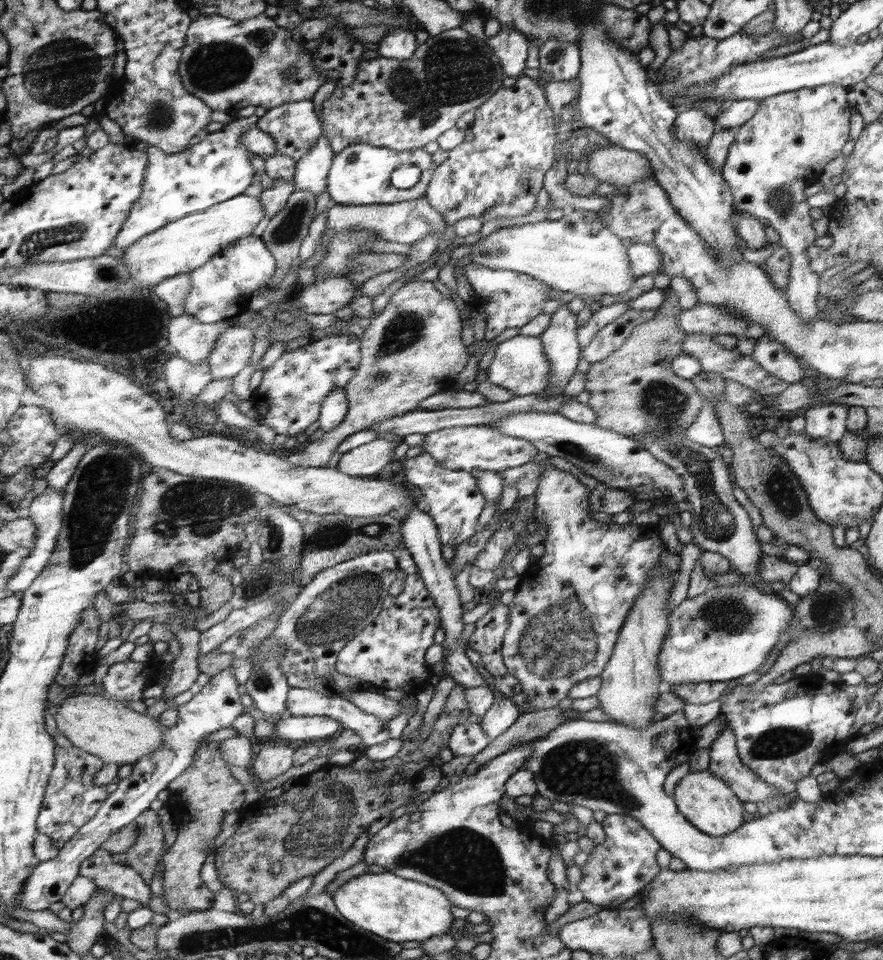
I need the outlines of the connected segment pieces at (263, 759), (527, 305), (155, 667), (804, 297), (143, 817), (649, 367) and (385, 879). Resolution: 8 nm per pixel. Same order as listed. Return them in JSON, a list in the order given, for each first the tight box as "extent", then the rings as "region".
[{"extent":[251,742,294,781],"region":[[[266,742],[264,748],[256,754],[251,765],[251,774],[256,781],[272,780],[284,774],[292,766],[294,748],[284,742]]]},{"extent":[465,262,548,341],"region":[[[474,262],[468,263],[465,267],[468,283],[474,291],[474,303],[469,303],[470,308],[473,304],[481,304],[487,314],[487,326],[485,339],[492,341],[505,330],[511,328],[521,328],[528,324],[533,318],[542,314],[541,304],[548,300],[546,285],[538,280],[512,272],[512,270],[490,270],[486,266],[478,266]]]},{"extent":[102,655,161,703],"region":[[[155,655],[144,663],[129,658],[127,661],[110,665],[102,680],[104,697],[123,703],[129,700],[144,701],[144,690],[158,683],[161,673],[158,657]]]},{"extent":[720,84,851,322],"region":[[[824,84],[824,86],[800,88],[794,92],[784,92],[784,94],[762,99],[756,114],[736,129],[733,143],[728,149],[725,163],[720,171],[731,189],[736,212],[754,216],[758,220],[767,220],[768,226],[778,232],[780,236],[778,246],[784,248],[790,256],[790,275],[785,299],[790,308],[795,310],[795,313],[805,322],[813,322],[819,318],[816,301],[819,298],[820,276],[810,271],[810,258],[806,255],[806,250],[814,245],[817,236],[810,217],[811,207],[803,192],[806,186],[818,180],[828,162],[832,162],[834,158],[842,154],[842,148],[849,140],[851,112],[849,91],[848,87]]]},{"extent":[123,809,167,885],"region":[[[151,809],[140,814],[134,823],[138,825],[138,845],[127,848],[123,854],[126,854],[127,866],[139,872],[146,884],[150,885],[158,861],[164,849],[167,849],[164,848],[163,828],[157,812]]]},{"extent":[585,301,705,439],"region":[[[677,301],[659,306],[656,316],[634,328],[624,345],[608,358],[591,363],[585,373],[585,390],[590,393],[587,405],[596,411],[596,425],[600,428],[636,439],[646,430],[668,430],[676,426],[690,426],[705,398],[697,386],[678,376],[672,368],[673,358],[682,353],[686,332],[678,328],[677,314],[682,312]]]},{"extent":[333,869,452,943],"region":[[[373,869],[342,884],[333,898],[337,911],[356,926],[370,930],[386,940],[403,943],[426,941],[452,930],[452,904],[445,891],[428,883],[402,878],[392,872]]]}]

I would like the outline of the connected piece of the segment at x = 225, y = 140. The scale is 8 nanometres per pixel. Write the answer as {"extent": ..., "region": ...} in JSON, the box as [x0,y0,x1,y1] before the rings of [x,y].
{"extent":[114,115,258,249],"region":[[[257,115],[234,117],[226,126],[212,129],[202,140],[181,153],[168,154],[154,146],[145,146],[149,166],[145,170],[144,190],[130,210],[129,221],[114,240],[114,247],[128,249],[170,222],[244,195],[254,181],[256,171],[252,167],[254,154],[242,142],[241,135],[255,128],[258,120]]]}

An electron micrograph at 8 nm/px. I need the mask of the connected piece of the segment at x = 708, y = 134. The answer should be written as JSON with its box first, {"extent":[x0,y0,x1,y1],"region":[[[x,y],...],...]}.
{"extent":[673,108,715,146],"region":[[[697,108],[678,112],[673,124],[673,133],[678,140],[695,142],[699,146],[707,145],[715,131],[715,120]]]}

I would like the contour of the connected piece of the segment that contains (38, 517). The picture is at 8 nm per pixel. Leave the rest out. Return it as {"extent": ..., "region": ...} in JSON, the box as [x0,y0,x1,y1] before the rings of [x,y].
{"extent":[4,487,64,594],"region":[[[46,487],[44,492],[34,497],[33,503],[25,510],[25,514],[37,526],[38,537],[31,556],[23,561],[21,570],[11,578],[4,592],[14,594],[18,590],[28,590],[48,564],[63,525],[64,495],[64,491],[54,491]]]}

